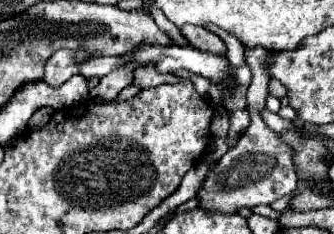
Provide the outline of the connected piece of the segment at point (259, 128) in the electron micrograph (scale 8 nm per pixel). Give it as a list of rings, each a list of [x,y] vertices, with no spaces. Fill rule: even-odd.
[[[245,47],[245,61],[253,71],[253,81],[247,91],[247,103],[251,113],[251,125],[245,135],[241,135],[239,145],[235,149],[229,149],[219,163],[209,171],[203,189],[197,197],[201,197],[201,207],[207,211],[221,211],[221,213],[237,213],[239,207],[253,207],[253,205],[269,205],[275,199],[295,193],[299,187],[299,181],[295,177],[293,169],[293,151],[287,147],[275,131],[271,131],[263,119],[261,111],[265,109],[267,99],[267,85],[269,85],[269,71],[263,69],[263,61],[267,57],[267,49]]]

